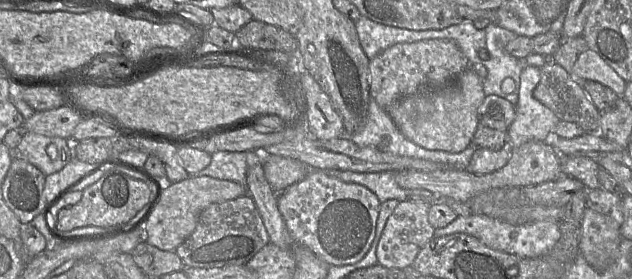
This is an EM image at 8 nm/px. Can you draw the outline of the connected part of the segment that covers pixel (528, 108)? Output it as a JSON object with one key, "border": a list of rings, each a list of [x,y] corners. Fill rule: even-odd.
{"border":[[[524,65],[520,75],[518,102],[515,105],[516,116],[506,131],[508,134],[508,149],[514,149],[528,141],[548,142],[554,135],[554,130],[561,122],[557,116],[534,97],[534,90],[540,82],[540,69]]]}

